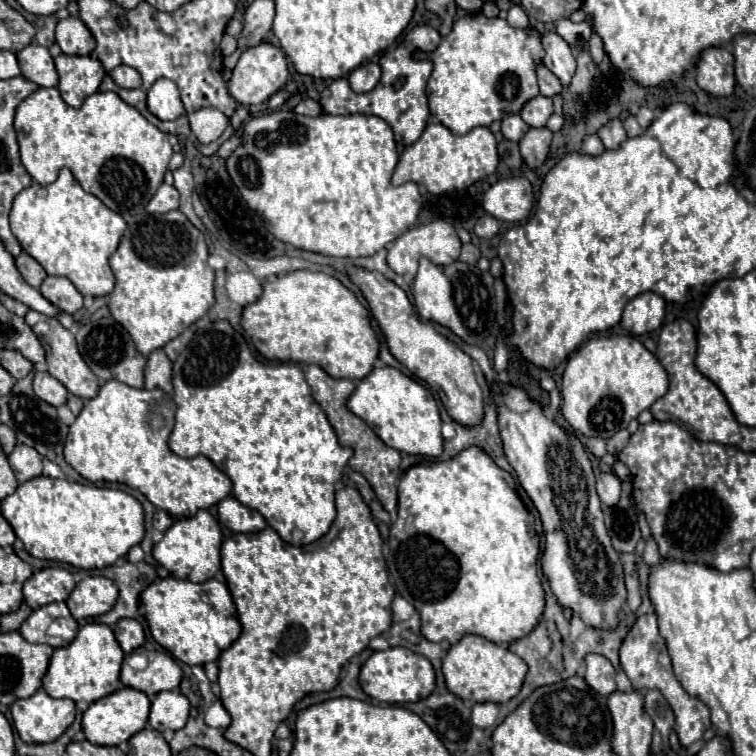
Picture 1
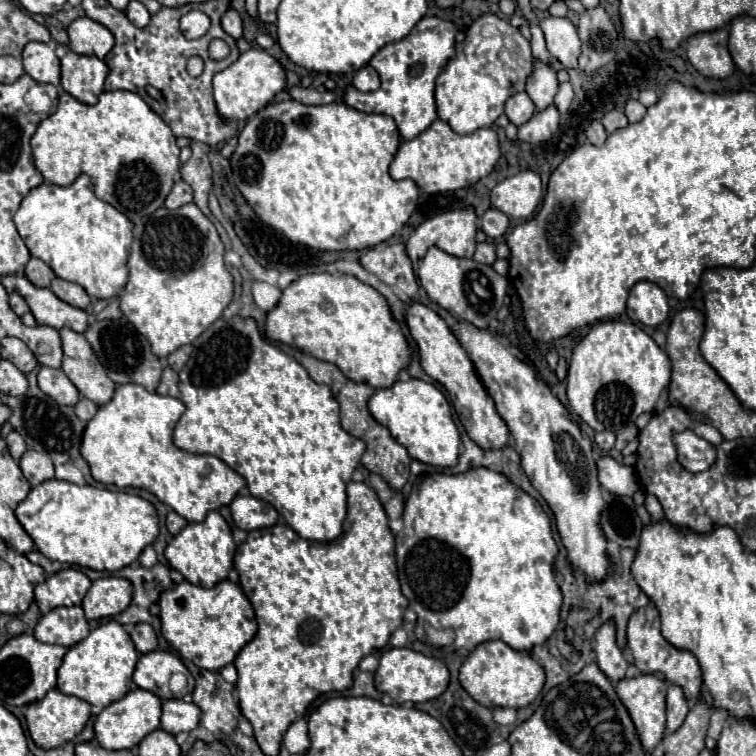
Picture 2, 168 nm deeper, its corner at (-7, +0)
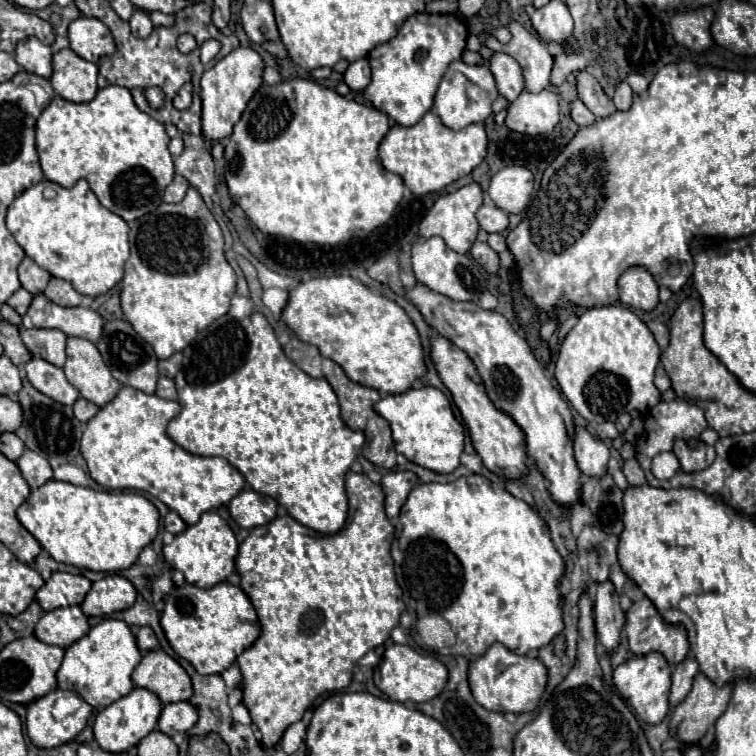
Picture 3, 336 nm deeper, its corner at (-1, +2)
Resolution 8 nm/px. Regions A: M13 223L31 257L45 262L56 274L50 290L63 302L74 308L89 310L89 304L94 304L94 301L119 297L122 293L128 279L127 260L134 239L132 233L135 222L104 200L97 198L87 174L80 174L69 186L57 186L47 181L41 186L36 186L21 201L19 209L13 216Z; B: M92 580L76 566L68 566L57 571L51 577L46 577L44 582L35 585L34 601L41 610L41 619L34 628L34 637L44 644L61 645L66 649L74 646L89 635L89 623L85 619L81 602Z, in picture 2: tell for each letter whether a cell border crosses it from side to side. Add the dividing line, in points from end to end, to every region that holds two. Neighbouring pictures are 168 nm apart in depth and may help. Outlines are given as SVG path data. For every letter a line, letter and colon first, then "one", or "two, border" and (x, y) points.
A: two, border (56, 277), (78, 283), (93, 301)
B: two, border (80, 605), (53, 607), (48, 612), (42, 614)

